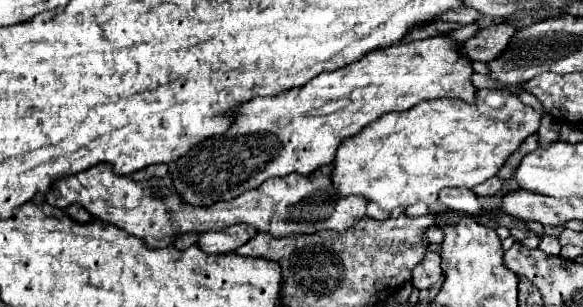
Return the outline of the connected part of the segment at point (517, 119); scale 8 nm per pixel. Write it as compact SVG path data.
M482 90L482 92L478 92L478 98L476 98L476 102L474 102L474 104L468 104L468 102L464 102L464 100L458 100L458 98L452 98L452 100L450 100L450 98L436 98L436 100L422 100L422 102L420 102L420 104L416 104L416 106L414 106L414 108L410 108L410 110L404 110L404 112L388 112L388 114L382 114L382 116L380 116L380 118L378 118L378 120L374 120L374 122L372 122L372 124L368 124L368 126L364 126L364 128L362 128L362 130L360 130L360 132L358 132L358 134L354 134L354 136L350 136L350 138L346 138L346 140L342 140L342 144L340 144L340 146L338 146L338 150L336 150L336 156L334 156L334 162L332 162L332 164L334 164L334 170L332 170L332 174L330 174L330 180L332 180L332 186L334 186L334 190L336 190L336 194L338 194L338 196L340 196L340 198L346 198L346 196L362 196L362 198L366 198L366 202L372 202L372 204L376 204L376 206L378 206L378 208L382 208L382 210L386 210L386 212L390 212L390 210L394 210L394 208L398 208L398 206L402 206L402 208L406 208L406 206L412 206L412 204L416 204L416 202L424 202L424 204L428 204L428 206L430 206L430 204L434 204L434 202L436 202L436 200L438 200L438 192L440 192L440 190L442 190L442 188L446 188L446 186L458 186L458 188L474 188L474 186L478 186L478 184L482 184L482 182L484 182L484 180L488 180L488 178L492 178L492 176L494 176L494 174L496 174L496 172L498 172L498 170L500 170L500 168L502 168L502 166L504 166L504 164L506 164L506 160L508 160L508 156L510 156L510 154L512 154L512 152L514 152L514 150L516 150L516 148L518 148L518 146L520 146L520 144L522 144L522 140L524 140L524 138L526 138L526 136L530 136L530 134L534 134L534 132L538 132L538 126L540 126L540 118L542 118L542 116L540 116L540 114L538 114L538 112L536 112L536 110L534 110L534 108L530 108L530 106L528 106L528 104L524 104L524 102L520 102L520 98L518 98L518 96L514 96L514 94L510 94L510 93L508 93L508 92L506 92L506 91L502 91L502 90L496 90L496 91L501 91L501 92L502 92L502 93L503 93L503 94L504 94L504 98L506 98L506 102L504 102L504 104L502 104L502 106L500 106L500 108L492 108L492 106L490 106L490 104L486 104L486 96L487 96L487 95L488 95L488 94L489 94L489 93L490 93L490 92L491 92L491 91L494 91L494 90Z

